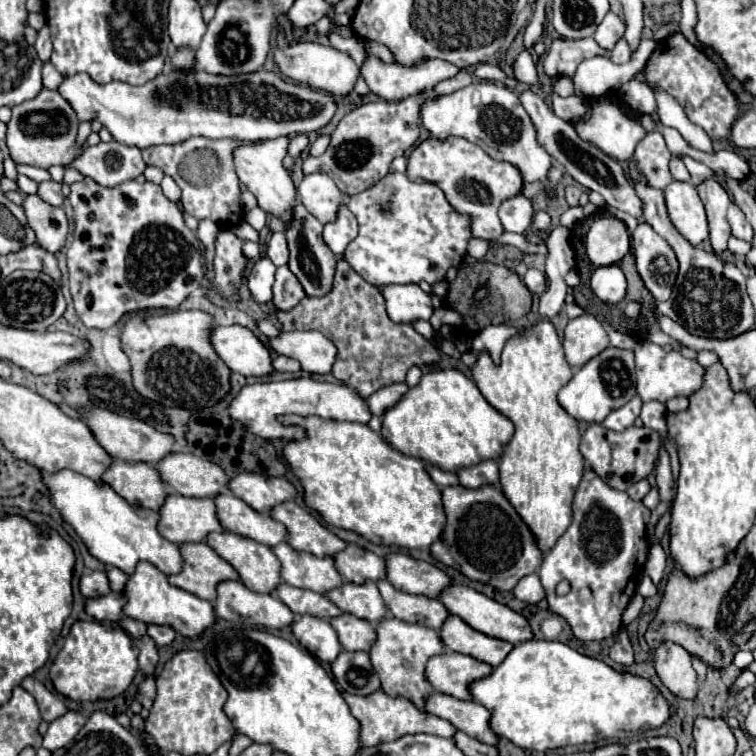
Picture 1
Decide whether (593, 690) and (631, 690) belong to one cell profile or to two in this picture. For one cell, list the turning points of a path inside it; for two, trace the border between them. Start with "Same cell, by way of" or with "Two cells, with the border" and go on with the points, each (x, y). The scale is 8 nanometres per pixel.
Same cell, by way of (613, 684)

